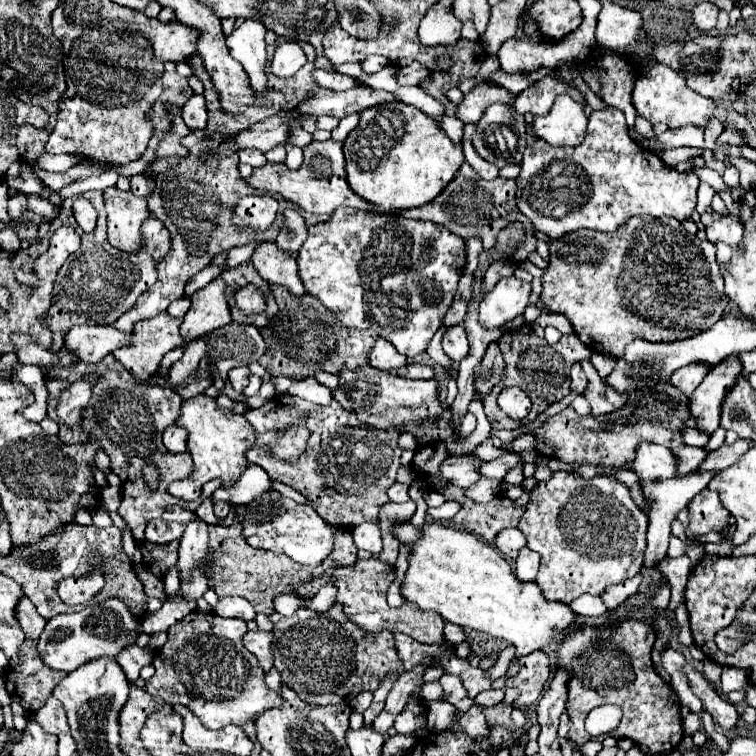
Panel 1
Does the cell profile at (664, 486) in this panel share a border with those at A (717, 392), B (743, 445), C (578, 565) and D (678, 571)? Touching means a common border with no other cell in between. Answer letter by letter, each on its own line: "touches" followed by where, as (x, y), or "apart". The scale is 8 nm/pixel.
A: apart
B: touches (707, 470)
C: touches (645, 538)
D: touches (657, 560)

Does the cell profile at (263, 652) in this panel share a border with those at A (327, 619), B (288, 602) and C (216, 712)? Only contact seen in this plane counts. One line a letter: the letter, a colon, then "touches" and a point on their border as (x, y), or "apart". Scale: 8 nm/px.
A: touches (272, 650)
B: apart
C: touches (252, 653)

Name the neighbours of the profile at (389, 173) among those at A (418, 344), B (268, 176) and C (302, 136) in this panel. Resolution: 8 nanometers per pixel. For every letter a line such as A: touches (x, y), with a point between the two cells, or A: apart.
A: touches (381, 213)
B: touches (348, 181)
C: apart

